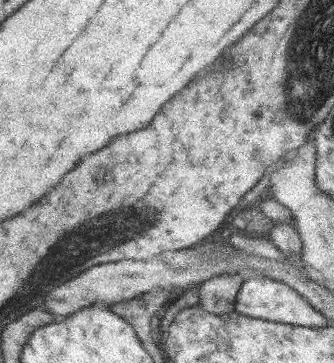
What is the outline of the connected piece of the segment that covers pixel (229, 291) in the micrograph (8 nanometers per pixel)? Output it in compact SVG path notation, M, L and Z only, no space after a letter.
M220 273L200 284L198 304L214 315L235 311L236 296L245 274Z

